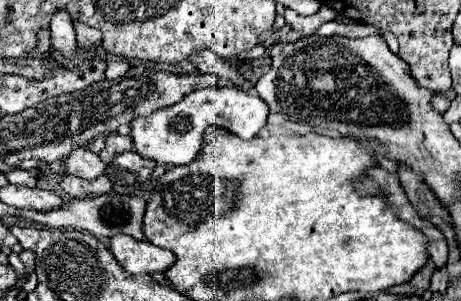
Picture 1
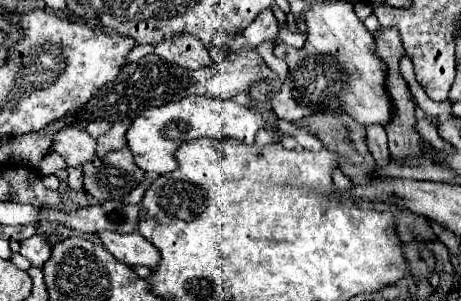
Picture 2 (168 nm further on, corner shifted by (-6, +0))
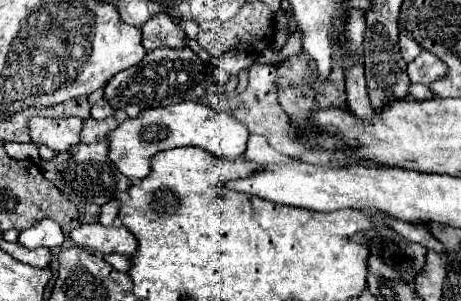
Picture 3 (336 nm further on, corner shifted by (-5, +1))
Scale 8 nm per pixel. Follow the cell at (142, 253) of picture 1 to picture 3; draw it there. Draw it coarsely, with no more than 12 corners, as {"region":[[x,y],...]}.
{"region":[[82,223],[70,239],[94,253],[130,257],[138,241],[126,227]]}

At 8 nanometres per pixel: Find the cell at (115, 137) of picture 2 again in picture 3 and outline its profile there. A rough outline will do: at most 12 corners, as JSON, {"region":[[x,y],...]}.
{"region":[[114,117],[96,121],[84,119],[80,141],[94,143],[106,139],[106,131],[118,125]]}

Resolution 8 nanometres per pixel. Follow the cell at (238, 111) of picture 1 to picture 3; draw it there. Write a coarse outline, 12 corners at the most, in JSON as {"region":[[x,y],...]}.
{"region":[[194,101],[146,109],[108,133],[128,179],[174,147],[220,159],[246,151],[232,115]]}

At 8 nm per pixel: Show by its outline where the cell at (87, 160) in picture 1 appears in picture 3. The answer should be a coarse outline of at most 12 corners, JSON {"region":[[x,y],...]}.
{"region":[[30,117],[34,143],[66,151],[78,143],[82,119]]}

